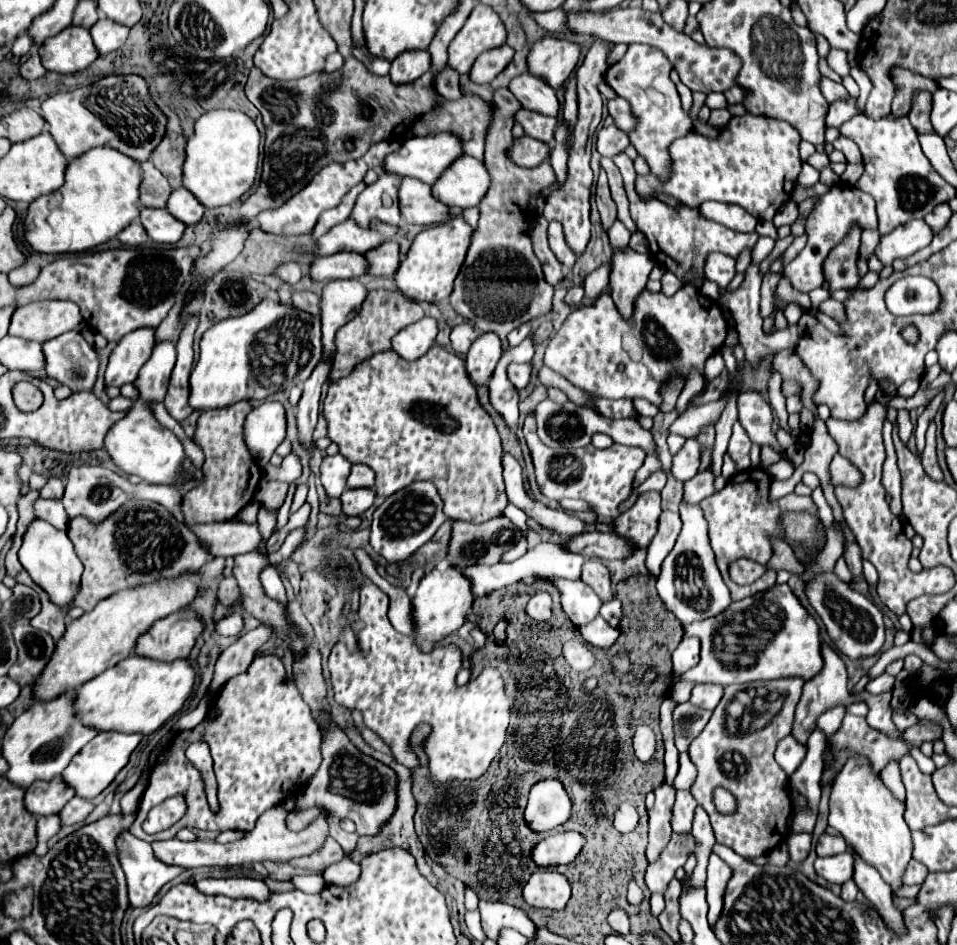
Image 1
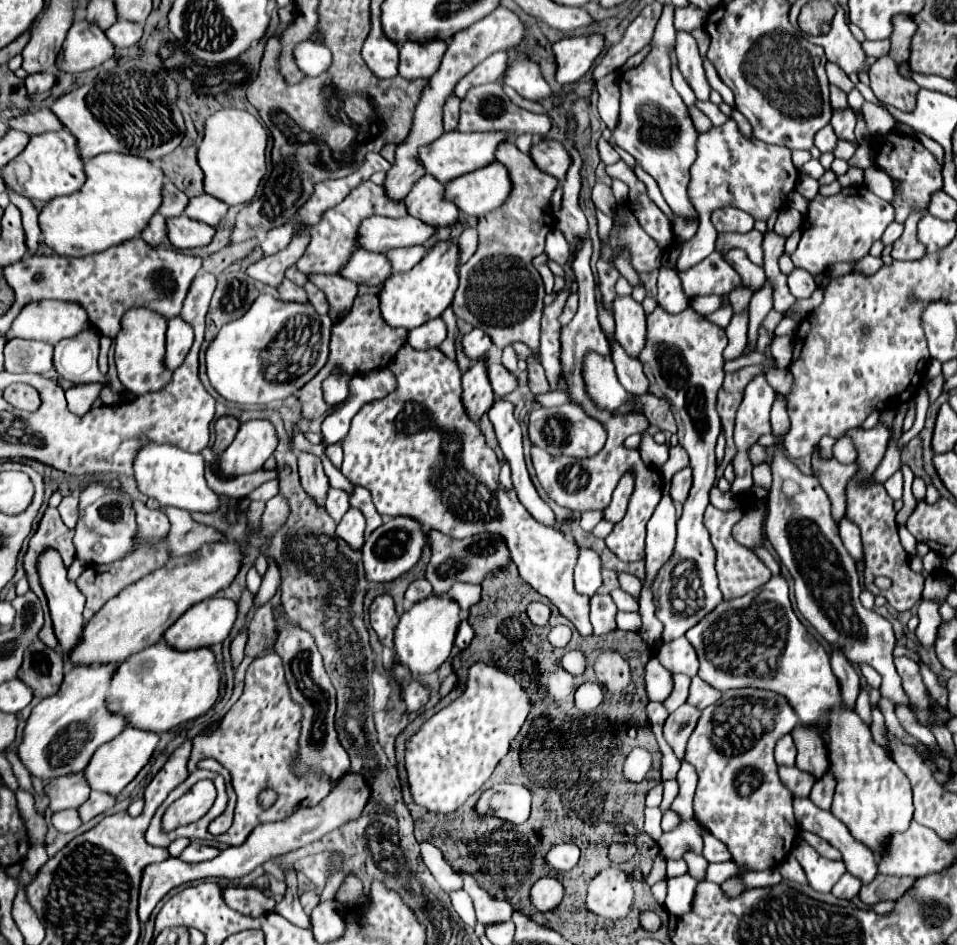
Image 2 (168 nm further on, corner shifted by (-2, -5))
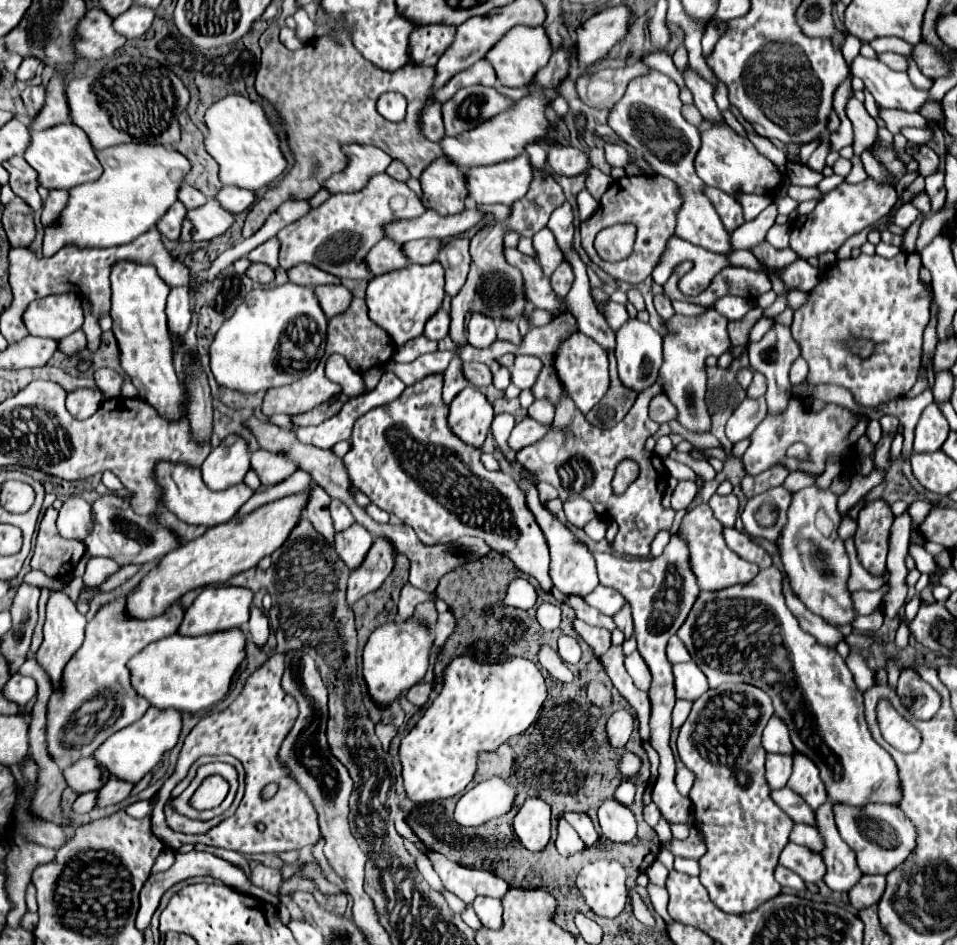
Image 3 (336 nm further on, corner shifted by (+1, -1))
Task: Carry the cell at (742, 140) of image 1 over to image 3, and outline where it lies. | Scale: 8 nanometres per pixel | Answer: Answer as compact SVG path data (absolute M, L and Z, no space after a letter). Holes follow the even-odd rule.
M726 123L714 125L706 133L702 133L702 145L694 159L694 167L704 185L718 187L728 195L736 195L740 191L756 195L772 195L782 181L782 175L776 169L776 165L770 163L766 157L762 157L748 139L736 135Z

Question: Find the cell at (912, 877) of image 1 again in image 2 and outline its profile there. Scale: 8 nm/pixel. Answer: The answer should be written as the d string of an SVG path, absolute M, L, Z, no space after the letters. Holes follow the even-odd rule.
M879 873L873 883L861 887L861 901L867 905L875 905L885 899L899 899L907 889L911 889L911 883L915 883L915 877L893 877L893 875L883 875Z

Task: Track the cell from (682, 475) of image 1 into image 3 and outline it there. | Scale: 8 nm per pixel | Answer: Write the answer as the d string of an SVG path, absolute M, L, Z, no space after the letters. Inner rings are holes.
M680 481L672 493L672 509L674 511L680 511L680 509L686 511L694 501L696 491L698 491L698 487L692 481Z

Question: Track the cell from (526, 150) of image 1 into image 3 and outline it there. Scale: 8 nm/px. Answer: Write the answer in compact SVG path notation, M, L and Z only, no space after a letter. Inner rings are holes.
M550 145L548 147L548 165L556 173L574 177L574 175L582 175L590 169L590 159L584 151L580 151L576 147Z

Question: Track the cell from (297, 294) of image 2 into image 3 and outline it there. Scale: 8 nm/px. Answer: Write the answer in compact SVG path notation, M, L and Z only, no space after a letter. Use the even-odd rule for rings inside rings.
M252 263L246 271L246 275L252 279L252 281L258 281L258 283L270 283L274 279L274 271L268 267L268 265L262 265L262 263Z

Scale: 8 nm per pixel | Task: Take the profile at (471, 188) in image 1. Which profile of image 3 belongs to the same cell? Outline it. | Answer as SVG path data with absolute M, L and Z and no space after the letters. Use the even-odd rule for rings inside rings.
M526 153L512 161L472 167L466 175L468 195L478 205L512 205L526 195L532 181L532 165Z

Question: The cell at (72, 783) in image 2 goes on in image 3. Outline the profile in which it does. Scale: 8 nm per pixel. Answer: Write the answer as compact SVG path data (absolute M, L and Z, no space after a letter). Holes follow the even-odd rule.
M84 757L84 761L72 763L64 771L64 777L76 793L86 793L92 789L100 789L110 779L110 773L100 767L94 757Z

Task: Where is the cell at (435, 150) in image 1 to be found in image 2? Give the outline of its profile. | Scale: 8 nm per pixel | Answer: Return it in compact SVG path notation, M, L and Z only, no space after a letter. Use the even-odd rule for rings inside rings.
M459 131L443 133L431 145L423 145L423 149L419 149L419 165L423 165L425 173L431 173L437 181L447 183L459 175L465 175L473 169L479 169L491 163L495 159L493 153L499 141L505 141L505 139L509 139L507 133L459 133Z

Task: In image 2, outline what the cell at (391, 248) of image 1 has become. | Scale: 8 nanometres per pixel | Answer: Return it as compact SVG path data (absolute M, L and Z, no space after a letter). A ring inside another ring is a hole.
M421 245L403 247L403 249L391 249L385 255L387 255L387 259L393 267L393 273L403 273L403 271L409 271L413 265L417 265L421 261L421 257L425 255L425 249Z

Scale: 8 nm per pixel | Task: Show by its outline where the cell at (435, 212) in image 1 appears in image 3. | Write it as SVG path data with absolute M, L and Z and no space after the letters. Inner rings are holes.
M444 155L424 169L420 185L424 189L422 203L426 209L434 209L440 215L464 211L464 201L468 197L464 171L452 161L446 161Z

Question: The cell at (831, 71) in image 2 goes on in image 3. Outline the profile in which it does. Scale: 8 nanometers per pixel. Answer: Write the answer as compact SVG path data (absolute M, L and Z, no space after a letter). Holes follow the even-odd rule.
M856 97L848 101L846 115L848 115L848 119L852 121L852 127L854 127L854 143L852 143L852 147L854 147L854 153L860 157L866 147L874 145L874 141L878 137L878 125L866 113L864 103L858 101Z

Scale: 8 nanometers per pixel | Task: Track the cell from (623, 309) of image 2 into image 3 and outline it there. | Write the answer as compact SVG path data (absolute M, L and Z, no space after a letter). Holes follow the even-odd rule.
M638 319L628 321L622 329L616 331L616 361L620 383L630 391L642 393L652 387L658 379L658 371L662 365L662 337L648 323L640 323Z

